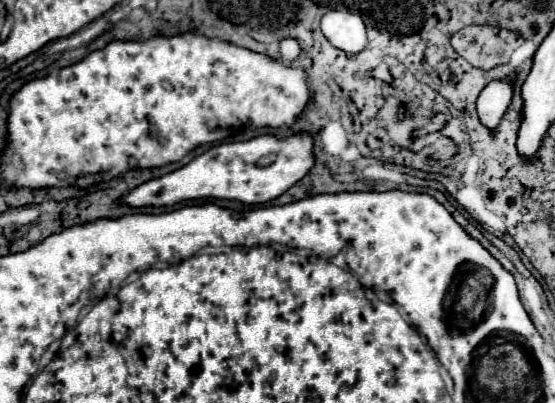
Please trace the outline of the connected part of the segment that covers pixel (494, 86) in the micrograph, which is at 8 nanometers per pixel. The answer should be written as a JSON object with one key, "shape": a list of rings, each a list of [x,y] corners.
{"shape":[[[490,81],[478,97],[476,111],[486,129],[492,133],[498,129],[512,99],[512,81]]]}

